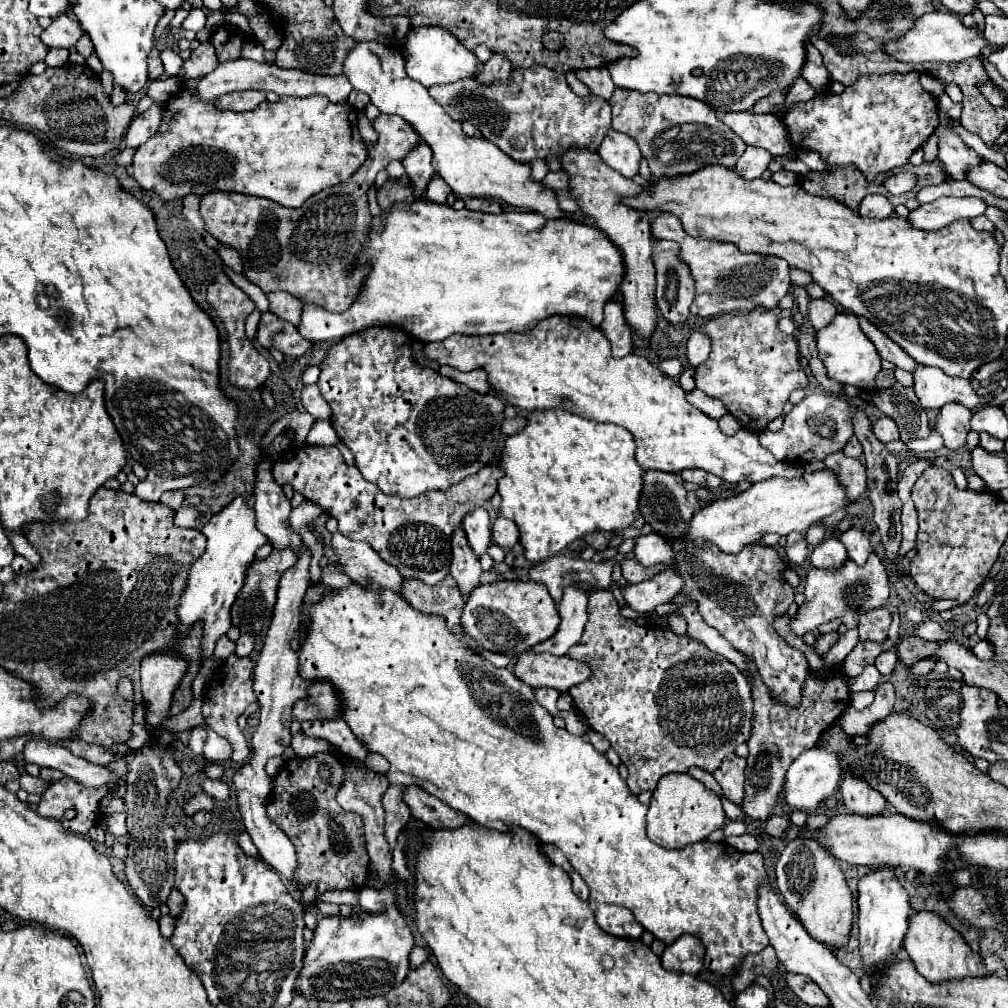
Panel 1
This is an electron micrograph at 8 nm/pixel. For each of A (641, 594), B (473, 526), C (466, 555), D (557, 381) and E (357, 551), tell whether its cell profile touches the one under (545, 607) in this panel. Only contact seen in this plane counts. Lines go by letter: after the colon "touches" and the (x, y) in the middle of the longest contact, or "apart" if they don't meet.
A: apart
B: apart
C: touches (472, 590)
D: apart
E: apart

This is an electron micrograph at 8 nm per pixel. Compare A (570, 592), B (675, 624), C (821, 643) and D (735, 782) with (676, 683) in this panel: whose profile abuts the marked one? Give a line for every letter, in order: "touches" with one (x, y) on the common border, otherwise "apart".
A: touches (584, 626)
B: touches (675, 633)
C: apart
D: touches (721, 761)

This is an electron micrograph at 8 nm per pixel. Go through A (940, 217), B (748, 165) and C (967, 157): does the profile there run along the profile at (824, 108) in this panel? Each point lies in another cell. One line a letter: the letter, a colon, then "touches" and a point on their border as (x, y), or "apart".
A: apart
B: apart
C: touches (936, 121)

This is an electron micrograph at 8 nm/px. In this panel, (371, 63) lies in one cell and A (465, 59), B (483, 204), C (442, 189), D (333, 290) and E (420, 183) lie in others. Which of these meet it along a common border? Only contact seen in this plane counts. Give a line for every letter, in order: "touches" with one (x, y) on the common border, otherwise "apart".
A: touches (407, 74)
B: touches (484, 196)
C: touches (445, 181)
D: touches (405, 122)
E: touches (432, 154)

